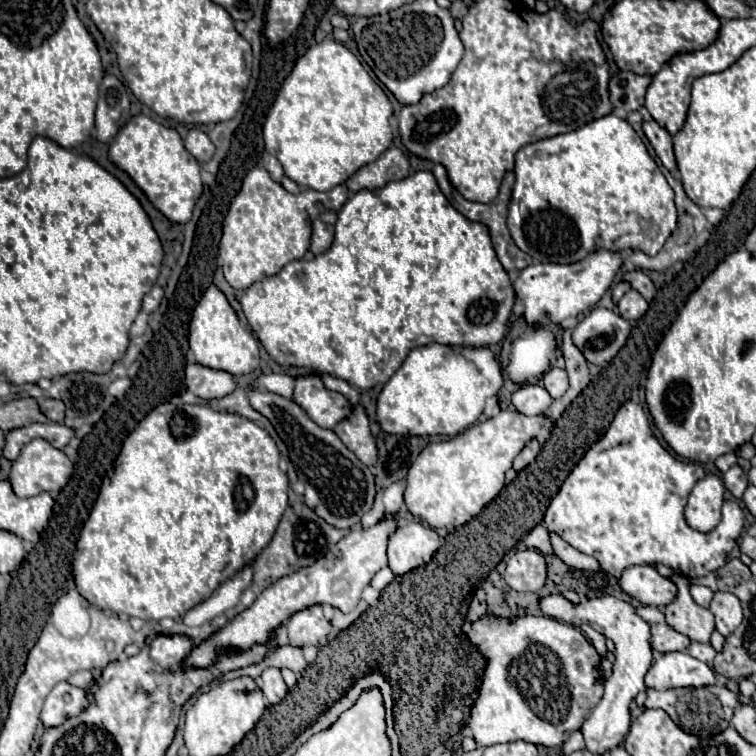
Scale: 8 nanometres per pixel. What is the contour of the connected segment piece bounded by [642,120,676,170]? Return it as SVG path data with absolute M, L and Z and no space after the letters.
M644 120L642 130L644 130L648 142L652 144L654 152L662 160L662 164L668 170L676 170L676 160L674 160L674 150L672 150L672 136L668 134L668 130L662 128L656 120Z

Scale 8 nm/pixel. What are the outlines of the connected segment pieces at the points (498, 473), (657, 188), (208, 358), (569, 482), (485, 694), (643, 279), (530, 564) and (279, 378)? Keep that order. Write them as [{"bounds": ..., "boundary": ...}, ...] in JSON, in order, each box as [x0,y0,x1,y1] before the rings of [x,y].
[{"bounds":[404,410,552,530],"boundary":[[[504,410],[496,418],[488,418],[484,422],[478,422],[478,424],[470,426],[466,432],[462,432],[450,440],[428,444],[418,454],[418,458],[412,462],[408,476],[406,476],[404,502],[406,502],[408,514],[422,520],[422,524],[426,524],[434,530],[436,528],[456,528],[456,526],[470,522],[476,514],[480,514],[480,510],[488,502],[492,502],[492,498],[496,498],[496,494],[500,494],[500,490],[504,488],[504,474],[512,466],[514,456],[524,448],[528,438],[538,436],[542,424],[552,424],[552,422],[548,422],[542,416],[530,418],[530,416],[524,416],[520,412]]]},{"bounds":[506,114,676,264],"boundary":[[[614,114],[602,116],[574,132],[524,146],[516,154],[514,174],[516,182],[508,202],[506,224],[516,246],[536,262],[574,264],[598,250],[622,252],[626,248],[656,256],[676,230],[672,188],[634,128]]]},{"bounds":[188,286,260,378],"boundary":[[[210,286],[204,292],[198,306],[194,308],[190,330],[188,330],[188,342],[190,342],[190,350],[194,354],[194,360],[198,364],[214,368],[214,370],[224,370],[224,372],[232,374],[234,378],[252,374],[260,364],[258,340],[252,336],[252,332],[248,328],[244,328],[240,324],[236,312],[228,304],[226,296],[214,286]]]},{"bounds":[544,400,744,578],"boundary":[[[628,400],[616,412],[602,440],[598,440],[588,450],[588,454],[564,480],[564,484],[560,486],[560,494],[552,498],[546,510],[544,522],[550,532],[558,534],[562,540],[566,540],[572,548],[580,550],[582,554],[594,556],[602,564],[602,568],[616,578],[620,578],[622,572],[630,566],[654,562],[662,562],[686,578],[698,578],[724,566],[728,552],[736,546],[736,540],[744,528],[744,514],[738,504],[732,508],[732,522],[720,522],[714,530],[706,534],[692,530],[686,524],[684,506],[692,486],[702,476],[704,476],[702,466],[692,466],[674,458],[660,444],[660,440],[652,432],[652,424],[644,408],[638,402]]]},{"bounds":[466,616,604,748],"boundary":[[[518,616],[516,620],[504,618],[482,618],[478,620],[470,632],[466,632],[468,640],[478,646],[478,650],[486,656],[488,666],[484,670],[482,688],[476,704],[470,714],[470,730],[478,746],[494,746],[494,744],[510,744],[516,740],[524,740],[536,746],[554,748],[564,742],[564,736],[576,732],[584,716],[604,694],[604,678],[600,676],[600,656],[596,648],[576,630],[572,624],[562,624],[554,618],[544,616]]]},{"bounds":[622,270,654,302],"boundary":[[[642,270],[626,272],[626,274],[622,276],[622,280],[624,280],[624,282],[630,282],[630,286],[632,286],[634,290],[638,290],[648,302],[652,300],[652,296],[654,296],[654,284],[652,284],[652,280],[650,280]]]},{"bounds":[506,550,546,592],"boundary":[[[536,550],[514,552],[506,566],[506,582],[516,592],[534,592],[544,586],[546,562]]]},{"bounds":[254,374,294,398],"boundary":[[[268,374],[268,376],[260,376],[254,386],[260,390],[268,390],[284,398],[290,398],[294,390],[294,378],[288,374]]]}]

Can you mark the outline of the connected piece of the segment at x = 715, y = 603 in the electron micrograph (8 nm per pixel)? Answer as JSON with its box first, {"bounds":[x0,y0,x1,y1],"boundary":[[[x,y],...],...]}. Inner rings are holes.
{"bounds":[710,592,742,636],"boundary":[[[716,592],[710,602],[710,612],[716,618],[716,630],[722,636],[730,636],[738,624],[742,622],[742,608],[734,594],[728,592]]]}

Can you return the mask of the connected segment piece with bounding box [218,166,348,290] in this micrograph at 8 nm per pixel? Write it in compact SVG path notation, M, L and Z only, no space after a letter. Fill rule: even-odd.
M262 166L252 168L224 218L218 264L224 270L226 282L234 290L246 290L252 282L276 274L292 260L300 260L310 248L310 220L322 210L338 212L346 198L348 190L344 184L328 192L302 190L300 194L290 194L278 182L272 182Z

